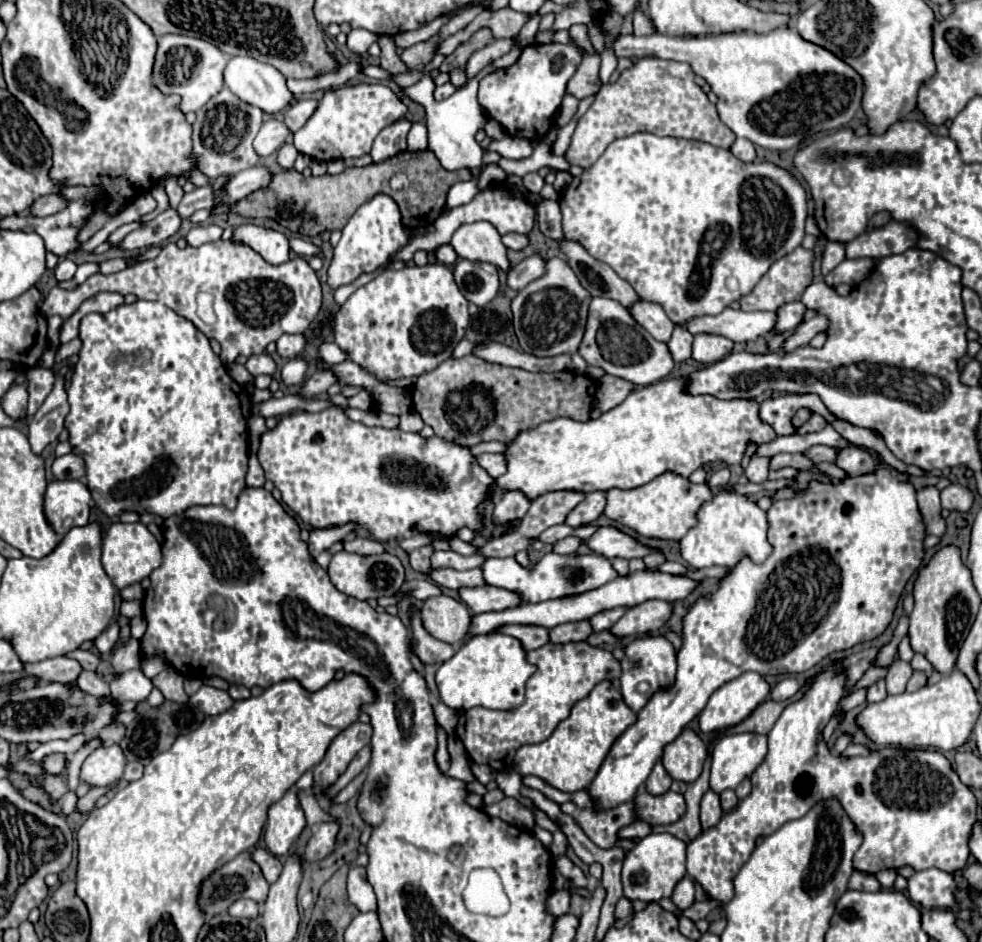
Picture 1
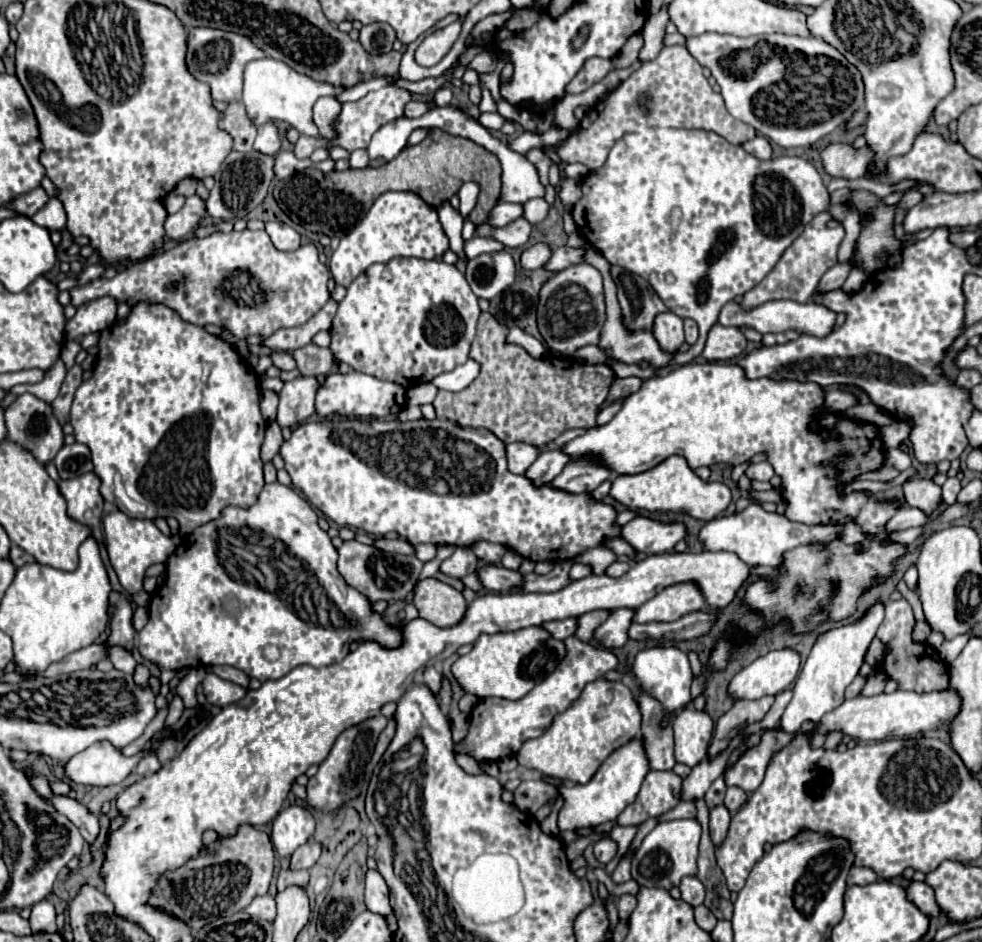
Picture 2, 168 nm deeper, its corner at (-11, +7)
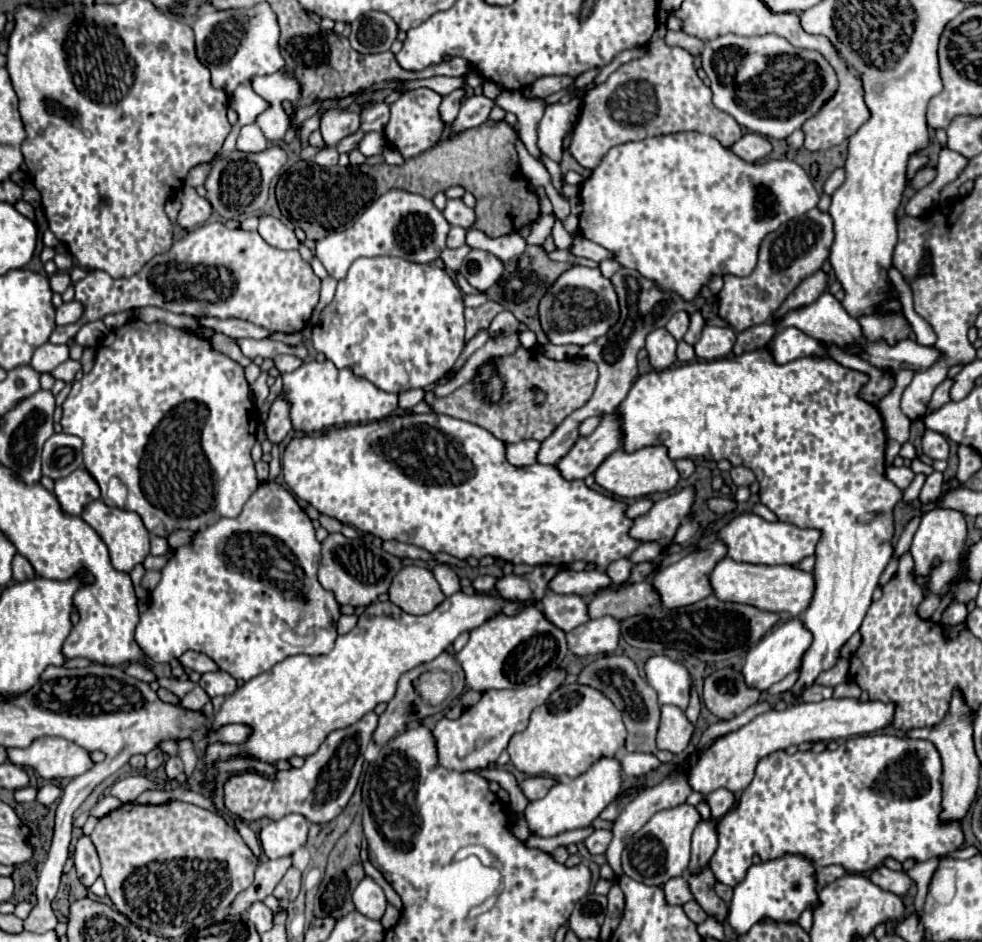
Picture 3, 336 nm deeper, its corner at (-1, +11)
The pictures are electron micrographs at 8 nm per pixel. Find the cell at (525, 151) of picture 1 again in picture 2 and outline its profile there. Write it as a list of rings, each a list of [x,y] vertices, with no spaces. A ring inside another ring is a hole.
[[[530,150],[530,152],[526,154],[526,158],[535,165],[539,172],[540,182],[542,182],[544,188],[546,188],[546,186],[548,186],[549,169],[552,166],[551,159],[546,155],[544,150]]]

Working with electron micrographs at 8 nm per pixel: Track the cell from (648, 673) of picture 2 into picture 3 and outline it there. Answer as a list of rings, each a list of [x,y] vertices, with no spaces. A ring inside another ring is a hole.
[[[650,656],[644,664],[644,672],[646,682],[656,690],[662,706],[672,704],[686,710],[692,680],[688,670],[680,662],[668,656]]]

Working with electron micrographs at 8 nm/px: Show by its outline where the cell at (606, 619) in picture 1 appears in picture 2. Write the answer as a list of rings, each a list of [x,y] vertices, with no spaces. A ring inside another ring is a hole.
[[[630,608],[612,610],[610,618],[594,630],[594,640],[608,650],[622,648],[628,642],[628,628],[632,624],[632,616],[634,616],[634,610]]]

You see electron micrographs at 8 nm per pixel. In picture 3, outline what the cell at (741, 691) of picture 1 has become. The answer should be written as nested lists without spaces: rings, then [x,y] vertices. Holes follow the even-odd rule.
[[[794,618],[790,622],[786,622],[784,626],[776,628],[774,632],[770,632],[768,636],[764,636],[746,656],[744,666],[742,666],[742,676],[748,688],[756,688],[760,692],[768,690],[772,684],[780,682],[784,676],[788,676],[790,672],[798,670],[802,654],[806,652],[806,648],[810,646],[812,636],[810,632],[802,626],[800,618]]]

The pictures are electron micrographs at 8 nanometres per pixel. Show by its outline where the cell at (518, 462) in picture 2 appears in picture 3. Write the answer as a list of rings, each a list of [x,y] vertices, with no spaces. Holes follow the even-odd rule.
[[[522,440],[516,444],[506,444],[506,460],[512,466],[528,466],[536,462],[540,442],[538,440]]]

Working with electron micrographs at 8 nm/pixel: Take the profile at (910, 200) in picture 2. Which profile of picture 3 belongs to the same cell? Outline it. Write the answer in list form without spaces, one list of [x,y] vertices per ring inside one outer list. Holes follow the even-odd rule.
[[[926,166],[926,168],[922,168],[912,180],[910,180],[910,188],[914,188],[914,190],[920,190],[920,188],[924,188],[926,184],[930,184],[932,180],[936,178],[936,168],[932,168],[932,166]]]

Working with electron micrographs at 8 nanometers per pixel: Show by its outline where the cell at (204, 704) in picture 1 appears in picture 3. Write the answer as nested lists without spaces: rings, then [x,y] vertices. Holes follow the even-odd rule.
[[[222,670],[220,672],[210,672],[210,674],[202,674],[198,686],[202,686],[204,692],[210,698],[214,698],[214,696],[228,696],[228,694],[232,694],[238,688],[236,680],[230,674],[222,672]]]

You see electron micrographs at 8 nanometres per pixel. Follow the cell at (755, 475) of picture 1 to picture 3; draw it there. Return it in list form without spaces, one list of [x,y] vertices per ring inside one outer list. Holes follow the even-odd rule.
[[[734,466],[732,470],[730,470],[730,476],[732,476],[732,480],[734,480],[734,484],[736,486],[750,486],[754,480],[756,480],[756,476],[754,476],[754,472],[750,470],[750,468],[746,468],[746,466]]]

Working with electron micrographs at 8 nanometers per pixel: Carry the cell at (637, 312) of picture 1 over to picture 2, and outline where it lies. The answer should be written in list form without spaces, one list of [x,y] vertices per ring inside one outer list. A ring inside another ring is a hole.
[[[674,312],[658,314],[656,322],[654,322],[654,338],[658,340],[658,344],[664,352],[678,352],[678,348],[684,342],[682,318],[676,316]]]

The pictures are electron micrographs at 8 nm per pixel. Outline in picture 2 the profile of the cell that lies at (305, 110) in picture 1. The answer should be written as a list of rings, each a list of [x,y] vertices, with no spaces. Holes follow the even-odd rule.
[[[332,96],[318,98],[318,102],[314,104],[314,122],[320,134],[330,136],[330,140],[334,140],[334,132],[330,132],[330,120],[338,116],[338,108],[340,108],[340,102],[336,102]]]

